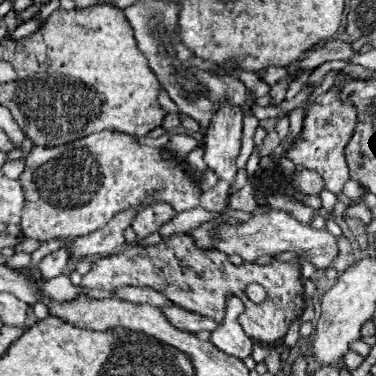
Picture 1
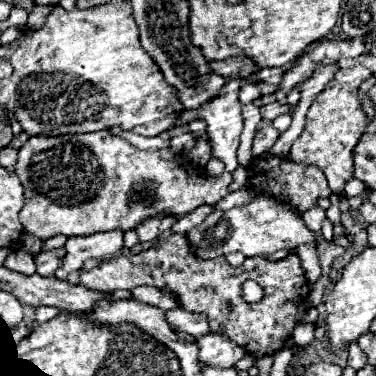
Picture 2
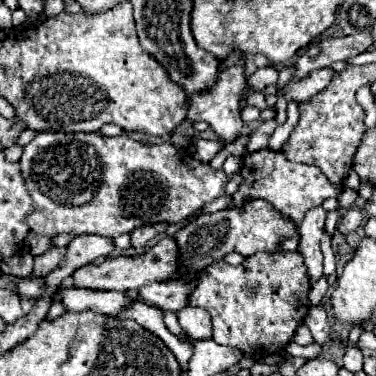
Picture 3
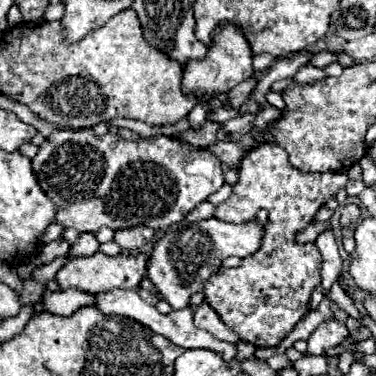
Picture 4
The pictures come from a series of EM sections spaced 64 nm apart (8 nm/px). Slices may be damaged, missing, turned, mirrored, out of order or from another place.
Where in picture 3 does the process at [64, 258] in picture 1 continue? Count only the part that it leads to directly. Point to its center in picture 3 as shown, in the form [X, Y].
[43, 264]

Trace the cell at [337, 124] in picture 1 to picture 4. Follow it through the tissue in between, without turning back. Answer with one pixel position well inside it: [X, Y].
[325, 133]

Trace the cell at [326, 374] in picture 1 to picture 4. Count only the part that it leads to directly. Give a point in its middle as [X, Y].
[311, 366]

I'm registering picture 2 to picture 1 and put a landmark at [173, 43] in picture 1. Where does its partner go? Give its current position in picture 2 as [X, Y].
[179, 43]

